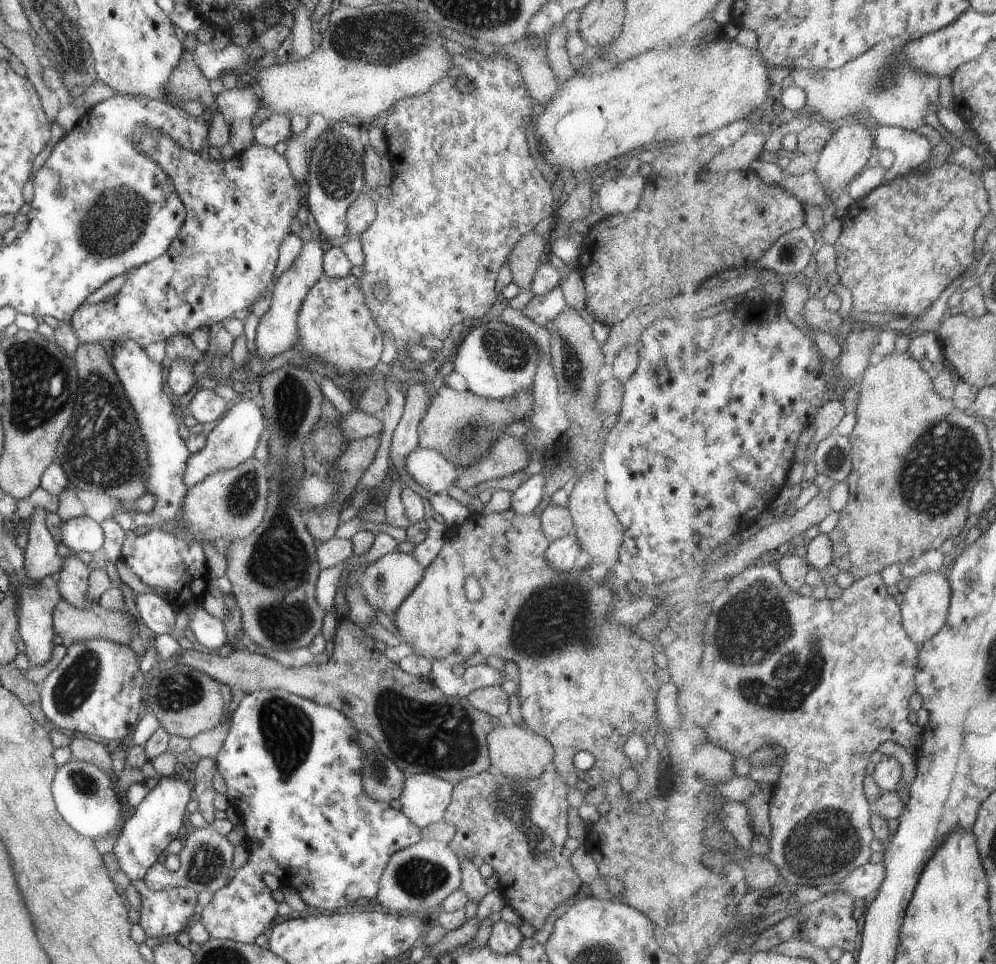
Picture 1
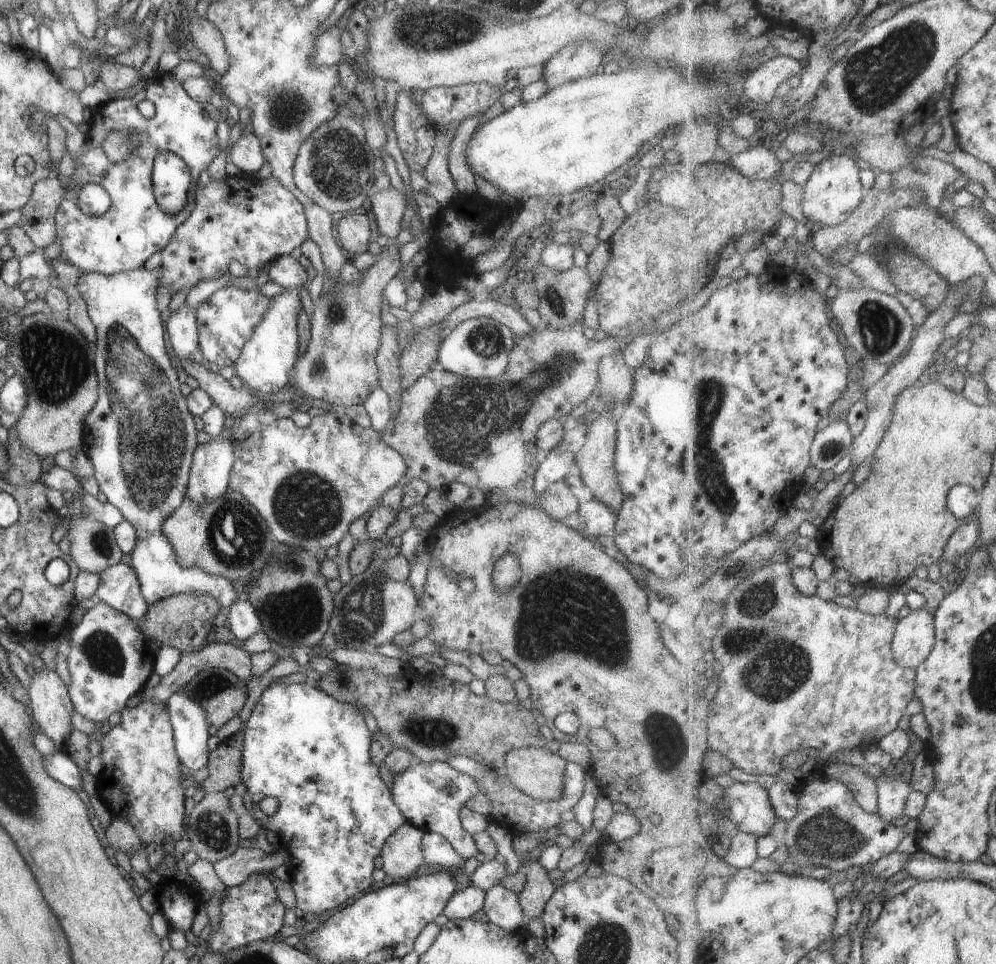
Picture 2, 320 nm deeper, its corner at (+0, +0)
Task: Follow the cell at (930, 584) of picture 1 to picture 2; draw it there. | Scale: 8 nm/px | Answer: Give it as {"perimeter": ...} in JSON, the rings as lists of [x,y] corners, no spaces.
{"perimeter":[[[927,608],[911,611],[909,616],[899,619],[894,634],[894,657],[903,668],[918,670],[931,656],[936,643],[935,614],[929,614]]]}

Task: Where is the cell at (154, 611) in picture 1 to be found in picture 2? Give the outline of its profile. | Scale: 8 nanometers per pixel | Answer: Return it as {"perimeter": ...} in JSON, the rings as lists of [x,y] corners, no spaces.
{"perimeter":[[[119,561],[104,568],[99,574],[99,586],[95,589],[96,601],[103,601],[119,612],[125,613],[129,618],[137,621],[143,618],[148,604],[140,593],[140,584],[134,569]]]}

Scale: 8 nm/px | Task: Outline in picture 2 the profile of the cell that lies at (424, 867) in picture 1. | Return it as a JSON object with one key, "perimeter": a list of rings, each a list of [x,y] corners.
{"perimeter":[[[405,821],[385,839],[379,854],[381,869],[395,882],[414,876],[416,868],[423,864],[421,837],[422,832]]]}

